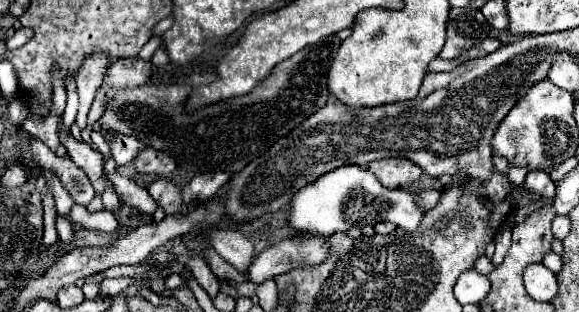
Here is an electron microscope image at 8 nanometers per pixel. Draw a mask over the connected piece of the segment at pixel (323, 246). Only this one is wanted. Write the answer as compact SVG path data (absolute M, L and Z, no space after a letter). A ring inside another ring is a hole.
M295 235L271 245L259 253L249 271L249 281L261 285L265 279L273 279L297 267L317 267L329 257L329 237L325 235Z

